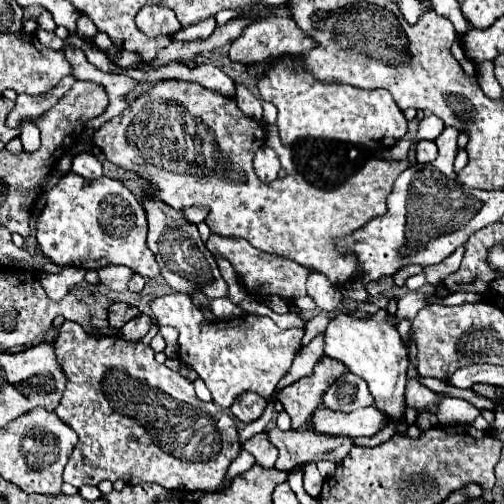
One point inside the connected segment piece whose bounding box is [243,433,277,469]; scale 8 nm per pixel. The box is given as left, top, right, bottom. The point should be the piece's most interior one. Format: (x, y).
(265, 454)

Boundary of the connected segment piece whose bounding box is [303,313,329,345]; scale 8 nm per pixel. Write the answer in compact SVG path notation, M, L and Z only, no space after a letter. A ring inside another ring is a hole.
M319 313L319 315L315 315L313 319L309 319L309 321L305 323L305 337L303 337L303 345L307 345L313 337L321 335L321 333L325 331L325 327L327 327L327 321L329 321L329 315L327 315L327 313Z

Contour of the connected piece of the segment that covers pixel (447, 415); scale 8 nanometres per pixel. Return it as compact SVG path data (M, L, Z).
M445 397L445 399L441 399L441 403L437 407L439 425L465 425L465 423L469 425L475 421L477 415L481 415L479 409L463 399Z

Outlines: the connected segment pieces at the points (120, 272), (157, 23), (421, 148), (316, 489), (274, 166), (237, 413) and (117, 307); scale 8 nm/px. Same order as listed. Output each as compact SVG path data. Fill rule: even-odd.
M107 265L103 269L97 271L99 273L99 279L103 285L107 285L109 289L113 291L127 291L127 283L129 283L129 277L131 277L131 271L121 267L121 265Z
M145 5L135 15L135 23L145 35L153 39L163 37L163 35L173 35L181 29L175 13L167 9L165 5Z
M419 141L417 143L417 161L431 163L437 159L437 145L433 141Z
M305 463L304 475L303 475L303 486L307 495L311 497L317 497L321 493L321 483L323 483L323 477L319 475L315 463Z
M263 145L263 149L259 149L259 153L255 153L253 169L255 169L255 173L257 173L257 177L261 181L273 181L273 179L277 179L277 173L281 169L277 153L271 147Z
M241 393L237 399L235 399L235 405L231 405L231 413L235 419L243 421L243 423L251 423L251 421L257 421L263 411L267 407L267 399L265 397L259 397L257 393Z
M113 303L107 309L107 321L109 321L109 327L113 329L121 329L127 321L131 321L137 315L139 315L139 309L127 303Z

